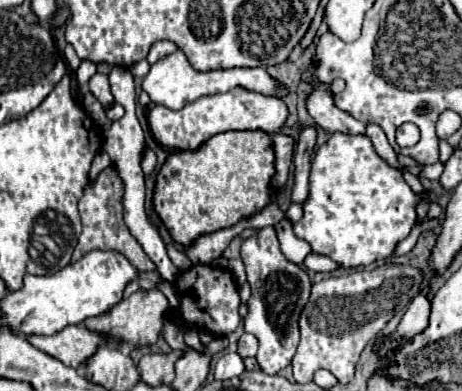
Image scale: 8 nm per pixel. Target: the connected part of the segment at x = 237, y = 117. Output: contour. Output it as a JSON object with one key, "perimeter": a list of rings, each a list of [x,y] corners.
{"perimeter":[[[231,89],[231,91],[219,93],[219,95],[199,97],[197,101],[185,105],[179,111],[167,109],[165,105],[153,105],[149,109],[147,119],[149,119],[153,137],[163,147],[187,151],[187,149],[197,149],[209,137],[213,137],[221,131],[229,131],[229,129],[239,129],[239,131],[259,129],[259,131],[265,131],[271,135],[283,127],[283,123],[287,119],[287,105],[277,97],[263,97],[259,93],[247,93],[245,89]]]}

